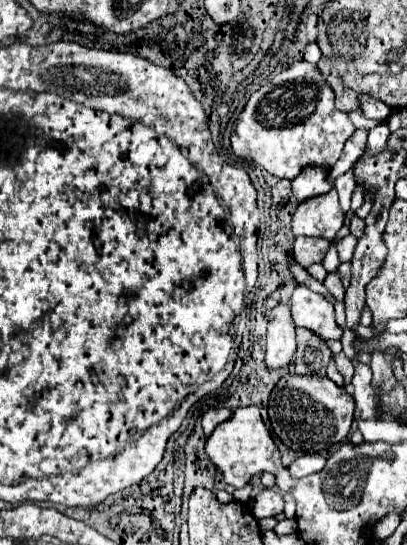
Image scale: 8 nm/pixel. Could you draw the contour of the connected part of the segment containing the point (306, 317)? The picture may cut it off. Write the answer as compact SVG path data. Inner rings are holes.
M303 285L293 291L291 315L297 327L305 327L323 339L341 339L343 331L335 323L333 305Z

